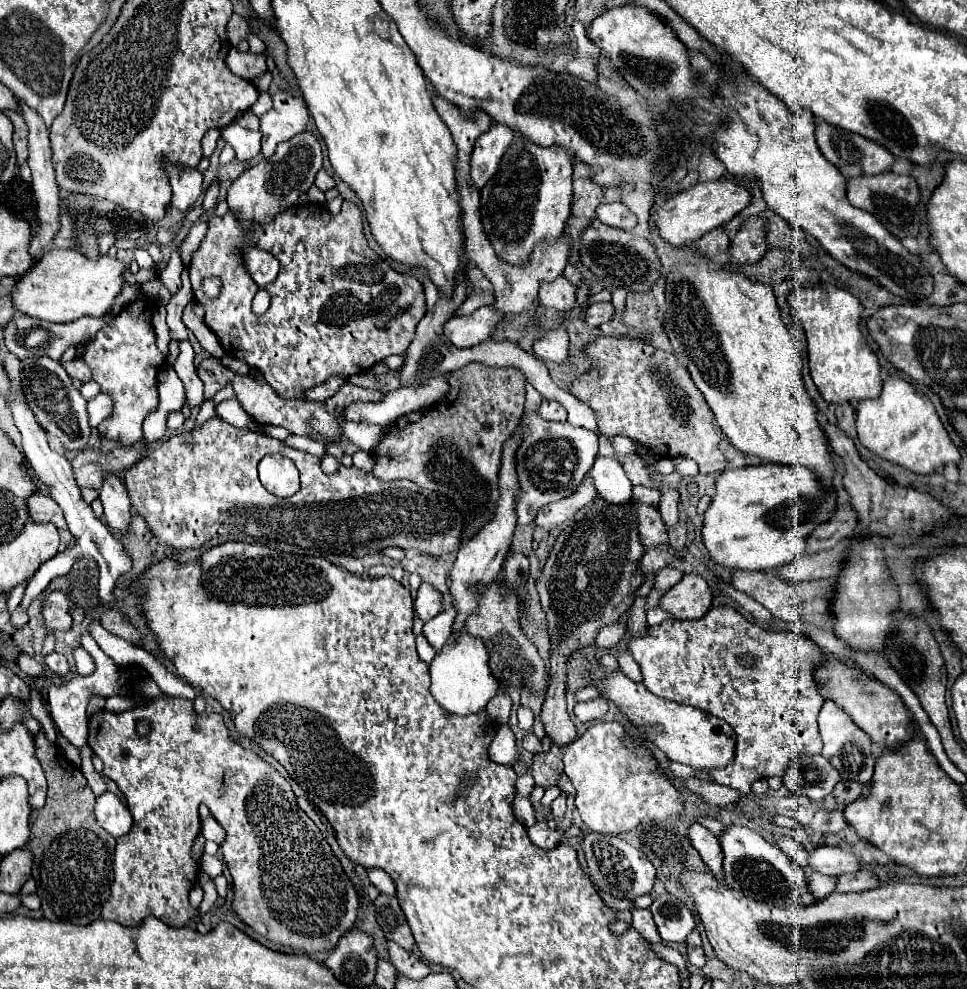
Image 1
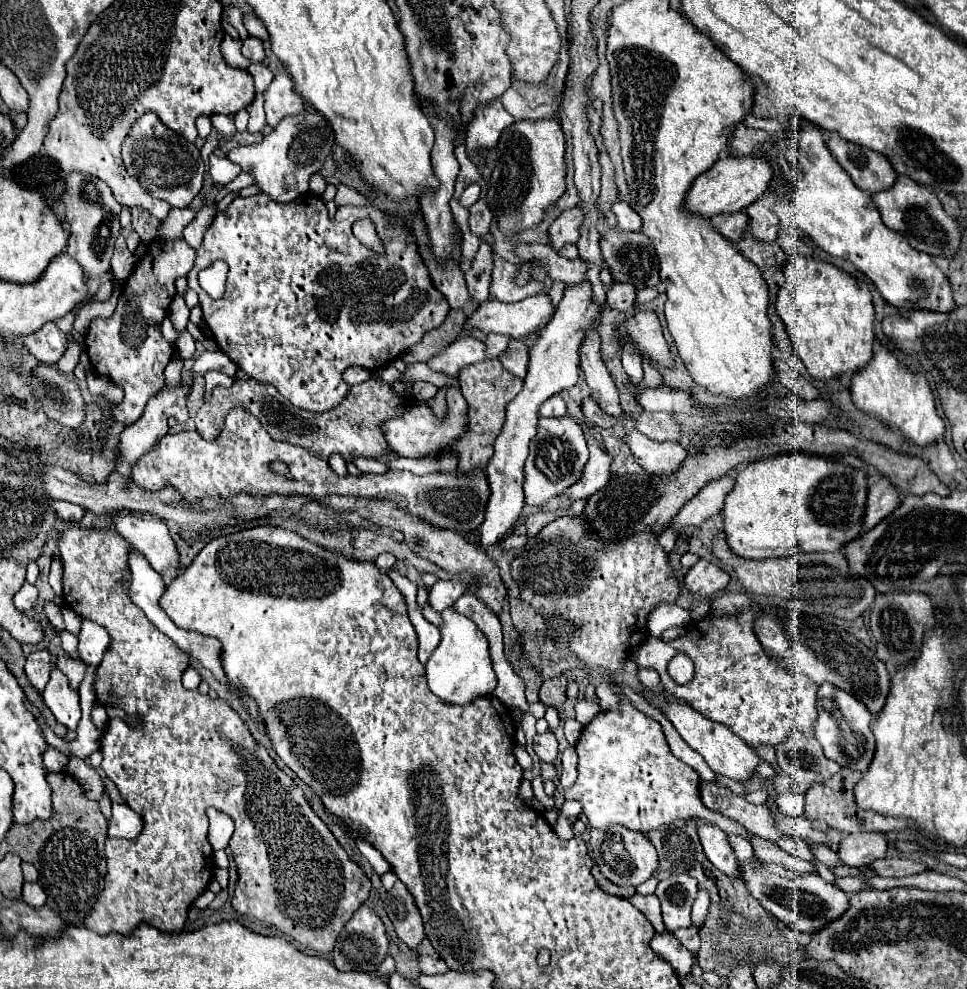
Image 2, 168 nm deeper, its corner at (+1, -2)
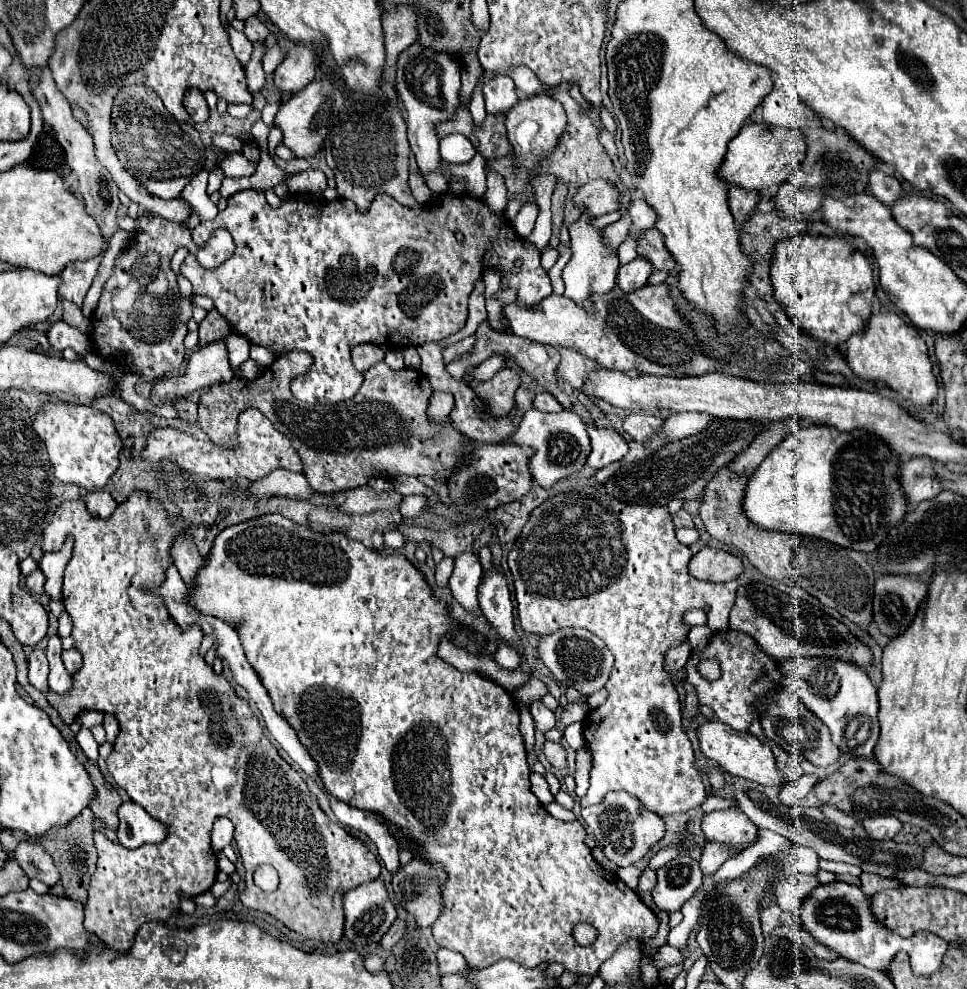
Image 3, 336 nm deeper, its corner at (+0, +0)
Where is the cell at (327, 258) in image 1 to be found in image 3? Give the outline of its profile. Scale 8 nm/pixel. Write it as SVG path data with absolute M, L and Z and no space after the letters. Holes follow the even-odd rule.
M250 189L234 193L228 199L228 207L220 211L216 219L202 221L192 231L194 243L204 247L216 229L226 229L232 235L236 245L234 255L214 271L204 271L196 255L190 253L182 263L182 275L192 283L194 293L210 297L218 313L230 323L230 329L246 337L252 345L262 345L278 357L294 349L312 355L314 363L310 371L298 375L290 385L296 399L310 405L340 403L356 395L360 389L360 373L350 361L350 349L356 345L372 343L402 351L458 333L466 325L468 295L474 289L474 281L482 275L482 269L492 267L500 271L502 289L518 289L518 301L526 307L538 305L552 293L548 273L540 267L540 253L514 233L504 215L490 213L484 201L472 195L444 195L440 205L430 203L420 211L400 205L394 197L378 195L370 209L360 213L348 199L314 201L312 195L302 193L290 195L278 209L272 209L264 191ZM454 229L460 229L464 235L464 245L456 241ZM516 259L522 259L518 273L512 271Z

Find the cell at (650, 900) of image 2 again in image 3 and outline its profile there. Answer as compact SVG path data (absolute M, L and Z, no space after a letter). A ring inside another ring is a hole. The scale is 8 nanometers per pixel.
M644 869L640 883L636 887L636 893L648 893L650 895L654 891L654 887L656 887L656 873L650 871L650 869Z

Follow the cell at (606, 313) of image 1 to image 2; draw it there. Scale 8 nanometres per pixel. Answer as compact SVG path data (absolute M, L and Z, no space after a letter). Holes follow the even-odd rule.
M613 283L607 291L607 307L615 311L631 311L635 307L635 285L633 283Z

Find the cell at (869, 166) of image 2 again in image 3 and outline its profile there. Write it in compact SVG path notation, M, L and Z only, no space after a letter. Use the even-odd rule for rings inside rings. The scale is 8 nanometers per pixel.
M880 167L872 169L870 179L868 179L868 189L884 205L892 205L896 201L896 197L900 199L904 195L904 191L900 187L900 181L896 177L888 175L886 171L882 171Z

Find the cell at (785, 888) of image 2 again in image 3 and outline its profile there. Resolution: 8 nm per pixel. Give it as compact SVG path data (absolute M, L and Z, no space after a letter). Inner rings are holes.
M832 881L826 885L818 885L812 889L812 893L804 899L800 907L802 923L806 931L824 947L836 951L838 955L856 961L860 965L866 965L868 969L884 971L894 955L902 951L902 937L896 933L884 929L880 923L874 921L870 909L868 897L860 891L856 885L848 885L842 881Z

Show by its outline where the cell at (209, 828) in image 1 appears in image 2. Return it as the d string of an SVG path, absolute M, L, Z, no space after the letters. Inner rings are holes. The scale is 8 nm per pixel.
M207 809L207 815L209 815L209 843L211 843L211 847L215 851L225 849L233 835L233 821L217 809Z

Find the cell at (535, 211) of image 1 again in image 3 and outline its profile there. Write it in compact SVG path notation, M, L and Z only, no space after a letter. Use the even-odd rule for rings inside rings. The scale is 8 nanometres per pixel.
M532 95L520 99L516 107L506 113L506 129L508 141L514 149L514 165L524 167L528 173L532 173L556 149L558 139L566 129L566 113L558 101L546 95Z

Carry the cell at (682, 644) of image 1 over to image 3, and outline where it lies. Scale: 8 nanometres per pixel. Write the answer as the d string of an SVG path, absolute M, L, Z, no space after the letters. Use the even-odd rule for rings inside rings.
M738 631L714 633L706 645L706 659L708 657L714 657L720 663L720 667L722 667L720 679L704 683L704 679L698 675L696 667L704 659L704 653L700 649L690 655L690 659L684 667L686 681L696 687L700 705L708 705L714 709L718 721L730 725L736 731L748 731L750 723L754 719L760 719L760 707L764 705L764 699L768 703L772 699L772 693L776 693L776 689L782 685L784 675L780 675L778 663L772 657L768 657L750 635L738 633Z

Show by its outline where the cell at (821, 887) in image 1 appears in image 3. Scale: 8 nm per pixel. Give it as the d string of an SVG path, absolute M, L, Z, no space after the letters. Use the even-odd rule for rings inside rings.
M862 873L860 875L860 889L868 897L872 897L874 893L878 893L882 889L892 889L892 887L900 887L900 883L896 879L880 877L880 875L874 875L874 873Z

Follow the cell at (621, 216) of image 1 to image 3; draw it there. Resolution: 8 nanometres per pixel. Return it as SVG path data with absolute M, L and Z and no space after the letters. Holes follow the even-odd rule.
M632 199L628 205L628 215L632 219L632 229L634 231L644 231L654 227L656 221L656 213L652 211L652 207L648 203L644 203L642 199Z

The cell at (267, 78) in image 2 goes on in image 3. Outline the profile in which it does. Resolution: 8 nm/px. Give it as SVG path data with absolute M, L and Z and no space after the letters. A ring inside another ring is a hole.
M272 47L266 55L264 55L264 59L262 59L262 65L264 65L264 73L266 75L270 75L270 73L274 73L274 69L280 65L280 61L284 59L284 53L282 53L282 49L280 47Z

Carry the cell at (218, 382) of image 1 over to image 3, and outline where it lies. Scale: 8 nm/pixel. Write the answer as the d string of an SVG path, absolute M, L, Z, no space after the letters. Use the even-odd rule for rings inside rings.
M292 351L276 359L254 381L232 379L230 383L212 385L198 403L200 429L216 445L230 447L236 431L236 415L248 407L262 411L276 431L286 435L304 461L304 475L312 489L320 493L334 493L338 489L352 489L368 483L368 477L394 479L396 475L428 475L432 479L446 479L450 471L468 455L472 443L462 437L452 425L438 431L426 419L428 399L432 387L428 379L414 369L392 371L384 361L372 365L364 373L364 383L354 399L330 407L312 407L296 401L290 391L290 381L306 373L312 365L308 353Z

